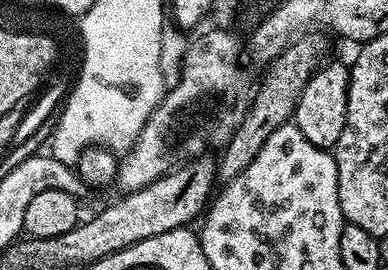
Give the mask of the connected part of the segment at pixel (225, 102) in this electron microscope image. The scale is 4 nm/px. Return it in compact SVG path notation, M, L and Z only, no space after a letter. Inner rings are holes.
M219 27L213 31L201 34L188 47L179 82L164 92L162 101L139 132L139 138L122 154L114 180L120 194L136 192L179 166L202 158L208 152L206 149L218 150L237 131L247 113L253 89L239 81L240 38Z

